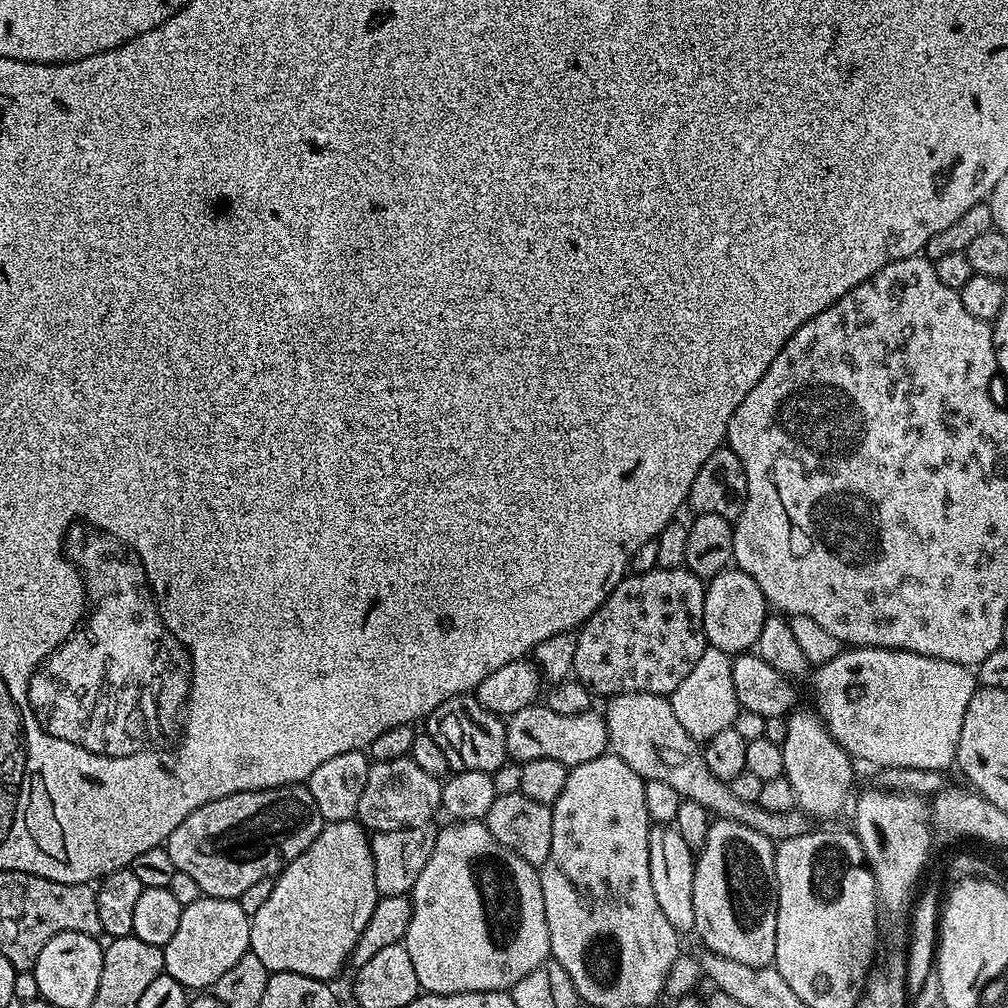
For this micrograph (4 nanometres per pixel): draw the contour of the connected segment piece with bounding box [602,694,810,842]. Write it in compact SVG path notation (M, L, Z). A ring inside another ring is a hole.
M624 694L609 697L605 704L602 715L607 723L609 749L644 780L669 783L680 797L698 802L713 817L750 826L750 830L758 830L758 834L773 842L798 838L809 831L809 817L797 807L789 812L771 812L754 802L738 802L738 797L730 794L727 783L710 774L701 741L686 734L667 697Z

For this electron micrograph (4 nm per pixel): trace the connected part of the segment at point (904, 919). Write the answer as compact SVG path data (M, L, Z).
M875 787L862 793L856 800L854 831L864 851L864 861L876 883L878 908L882 913L882 955L878 960L879 967L881 964L884 968L904 970L908 966L908 930L914 893L917 891L916 883L932 852L934 828L930 823L930 804L925 797L903 790Z

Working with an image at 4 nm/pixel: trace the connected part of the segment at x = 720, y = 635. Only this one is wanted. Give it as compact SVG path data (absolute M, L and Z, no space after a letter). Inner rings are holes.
M729 566L707 581L704 589L704 639L709 645L729 654L744 654L755 649L758 634L762 634L762 622L770 615L767 598L758 590L758 582L742 569Z

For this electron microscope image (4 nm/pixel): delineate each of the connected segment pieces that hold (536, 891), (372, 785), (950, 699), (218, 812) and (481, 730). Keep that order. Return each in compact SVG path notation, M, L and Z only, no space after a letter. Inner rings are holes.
M462 820L459 822L448 822L448 825L437 831L434 850L422 866L422 874L414 882L410 893L412 902L412 917L410 926L406 930L402 941L404 949L410 954L410 962L414 962L414 970L418 974L418 982L425 993L433 996L449 996L459 992L503 992L511 990L516 983L530 970L549 959L552 947L550 946L550 930L546 922L546 902L542 898L542 886L540 885L539 871L533 865L527 864L518 854L514 854L508 848L504 848L490 834L487 823L479 820Z
M408 756L394 758L390 762L375 761L366 774L366 787L362 790L362 799L358 802L355 819L372 832L402 830L429 823L435 812L441 811L441 781L426 774Z
M859 646L841 650L830 662L819 665L811 673L811 680L812 692L816 695L815 711L849 756L868 764L880 764L881 769L921 768L935 772L953 767L958 738L962 734L962 718L978 687L973 669L963 664L903 652L901 648Z
M284 784L280 788L263 788L257 792L239 792L226 798L218 798L190 814L170 834L166 847L170 858L178 872L190 874L194 882L198 882L201 893L214 898L235 900L242 890L249 888L262 878L275 878L284 871L284 867L298 854L302 854L318 838L326 821L318 810L318 802L314 802L314 794L303 784Z
M475 695L455 696L446 702L442 702L442 706L438 706L426 717L427 724L426 734L430 738L434 738L434 742L438 742L438 747L445 752L446 762L452 772L478 770L479 772L494 773L509 759L508 747L506 746L506 730L504 729L505 721L494 715L490 710L486 710L486 706L477 702Z

